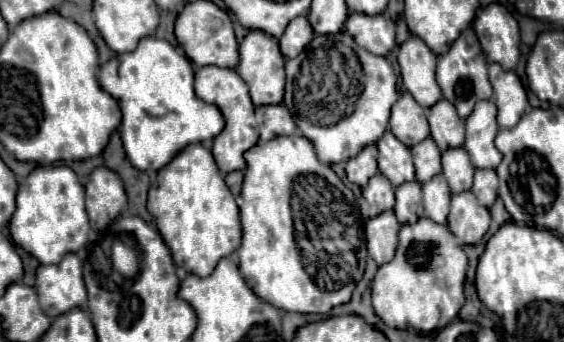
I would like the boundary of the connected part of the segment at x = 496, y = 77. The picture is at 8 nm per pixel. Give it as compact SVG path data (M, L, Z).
M489 65L489 79L495 89L495 105L499 109L497 121L501 129L517 125L527 109L527 93L513 71L503 71L499 65Z

